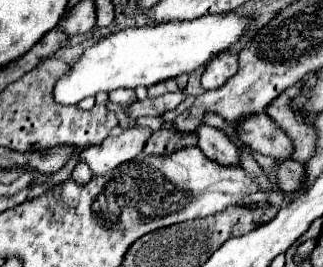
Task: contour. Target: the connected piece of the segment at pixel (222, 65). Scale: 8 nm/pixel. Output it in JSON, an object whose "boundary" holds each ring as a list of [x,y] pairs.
{"boundary":[[[222,53],[220,57],[214,57],[212,63],[206,65],[206,71],[202,75],[202,87],[206,91],[218,89],[232,77],[232,73],[236,75],[236,71],[238,71],[238,57],[232,53]]]}

